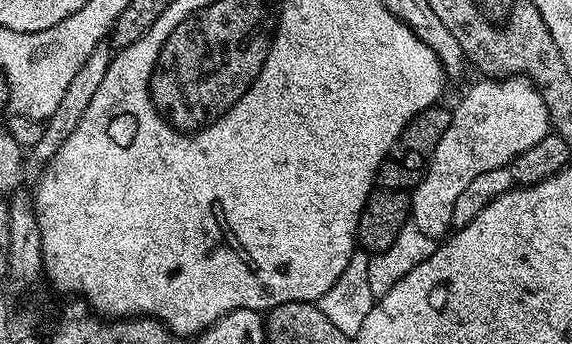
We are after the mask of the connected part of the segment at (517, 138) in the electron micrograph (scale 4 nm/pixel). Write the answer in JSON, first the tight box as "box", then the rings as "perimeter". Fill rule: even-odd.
{"box":[411,75,551,239],"perimeter":[[[514,75],[497,79],[481,79],[478,85],[473,85],[461,97],[461,102],[451,109],[453,118],[451,127],[443,131],[443,139],[439,139],[439,147],[429,160],[429,167],[425,170],[417,188],[411,193],[411,222],[425,236],[441,239],[453,229],[453,212],[455,211],[455,199],[478,175],[483,171],[495,171],[508,166],[527,147],[535,147],[539,139],[543,139],[551,131],[549,124],[549,112],[547,103],[543,103],[541,90],[528,81],[526,77]]]}

